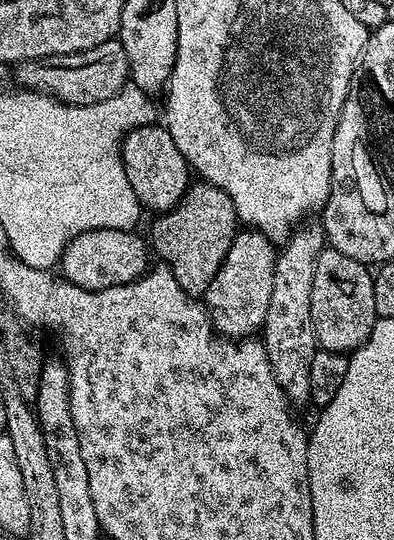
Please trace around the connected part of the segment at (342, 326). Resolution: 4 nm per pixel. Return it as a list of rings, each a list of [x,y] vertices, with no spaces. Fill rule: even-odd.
[[[326,247],[314,263],[314,287],[310,287],[310,319],[316,332],[316,344],[331,353],[352,354],[359,345],[368,341],[370,331],[378,320],[374,307],[374,273],[361,261],[342,255],[342,251]]]

